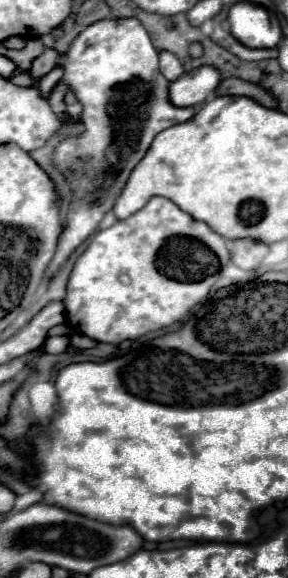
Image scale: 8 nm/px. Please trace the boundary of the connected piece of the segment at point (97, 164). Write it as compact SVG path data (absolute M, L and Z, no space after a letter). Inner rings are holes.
M105 18L101 22L89 24L75 38L75 42L65 52L59 66L65 68L65 76L51 92L53 110L63 112L63 108L65 108L63 106L63 94L65 94L65 88L71 86L75 90L75 96L83 104L83 114L81 116L109 116L109 122L107 122L109 128L105 128L105 126L85 126L85 132L81 136L61 142L55 150L57 166L73 166L75 176L73 176L73 200L71 200L71 208L69 208L69 214L67 214L67 226L65 226L61 238L59 238L57 252L55 252L51 264L45 272L47 276L53 276L55 270L73 254L73 250L95 232L95 226L113 208L121 188L125 186L125 180L129 178L133 166L137 166L137 162L145 156L145 152L149 150L153 138L159 132L171 128L175 124L191 120L197 112L195 108L177 108L167 100L165 94L159 94L159 88L167 88L169 80L159 72L157 50L151 44L151 38L149 38L147 30L143 28L143 24L137 18Z

